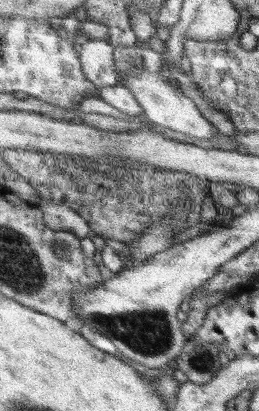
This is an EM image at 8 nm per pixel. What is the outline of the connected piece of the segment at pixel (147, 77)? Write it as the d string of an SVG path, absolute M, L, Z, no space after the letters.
M131 68L121 78L117 72L119 84L127 87L135 100L142 106L142 117L147 122L159 127L168 128L175 132L183 133L198 139L214 139L219 133L217 129L201 115L201 112L187 96L183 96L179 90L175 90L171 84L163 82L157 72L147 72L145 68Z

